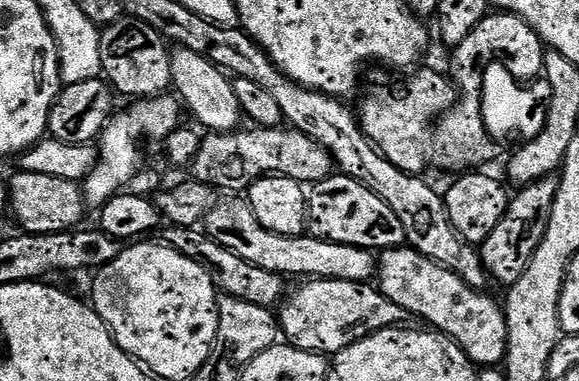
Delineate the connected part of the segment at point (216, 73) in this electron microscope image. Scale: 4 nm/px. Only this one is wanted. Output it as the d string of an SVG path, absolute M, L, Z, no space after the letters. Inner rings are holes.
M175 47L171 51L171 87L174 94L181 98L182 106L191 110L192 117L196 119L194 122L200 128L207 127L203 129L208 132L236 130L240 126L239 119L244 118L235 96L234 82L223 68L205 61L205 57L201 57L201 53L193 53L193 49Z

